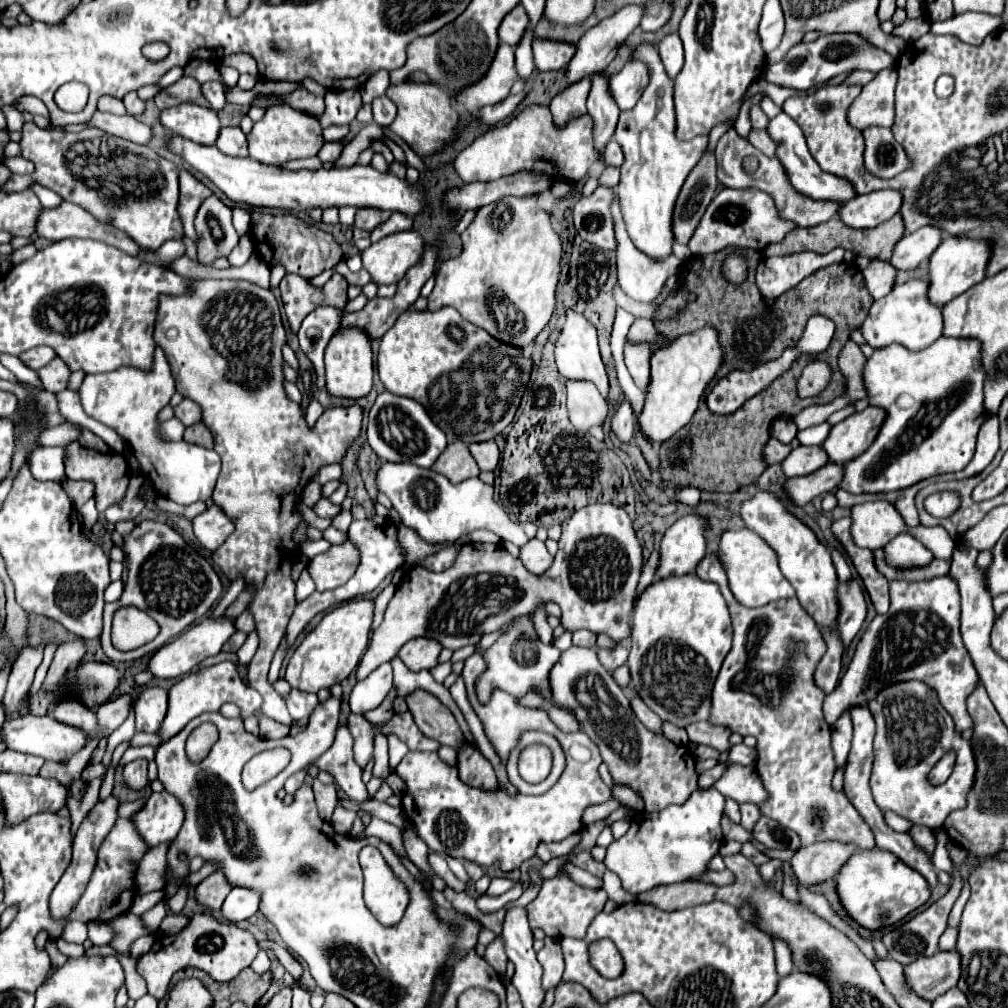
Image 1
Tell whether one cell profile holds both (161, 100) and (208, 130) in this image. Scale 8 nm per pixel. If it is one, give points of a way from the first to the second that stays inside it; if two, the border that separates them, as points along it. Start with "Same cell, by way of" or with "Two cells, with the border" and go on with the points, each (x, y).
Two cells, with the border (159, 112), (185, 103), (197, 104), (198, 106), (203, 106), (204, 108), (212, 109)

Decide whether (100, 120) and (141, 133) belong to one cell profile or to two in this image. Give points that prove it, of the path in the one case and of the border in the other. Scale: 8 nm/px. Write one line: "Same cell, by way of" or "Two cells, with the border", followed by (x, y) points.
Same cell, by way of (120, 125)

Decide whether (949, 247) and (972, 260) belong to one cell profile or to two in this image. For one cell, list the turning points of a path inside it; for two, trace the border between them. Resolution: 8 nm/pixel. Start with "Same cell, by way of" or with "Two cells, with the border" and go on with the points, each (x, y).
Same cell, by way of (962, 254)

